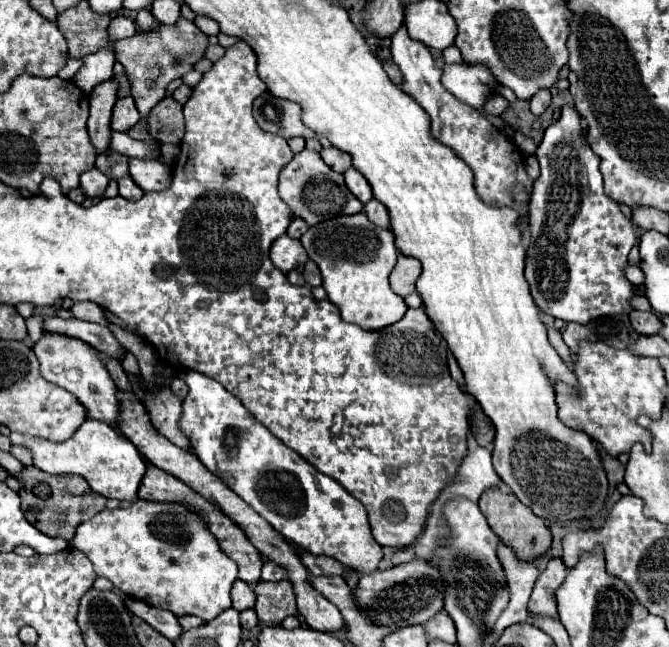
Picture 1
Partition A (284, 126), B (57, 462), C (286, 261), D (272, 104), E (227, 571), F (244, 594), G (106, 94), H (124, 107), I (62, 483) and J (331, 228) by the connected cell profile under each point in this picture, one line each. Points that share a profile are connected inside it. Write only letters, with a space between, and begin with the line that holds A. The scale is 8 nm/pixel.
A D
B
C
E
F
G
H
I
J

